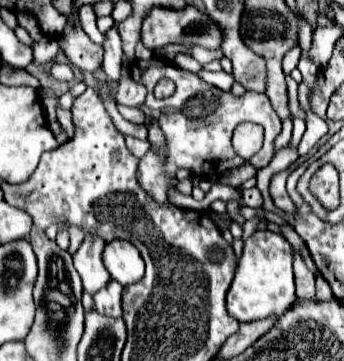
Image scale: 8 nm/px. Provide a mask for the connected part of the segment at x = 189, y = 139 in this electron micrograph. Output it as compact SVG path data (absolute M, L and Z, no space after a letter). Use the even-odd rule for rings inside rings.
M151 58L151 60L135 60L133 64L133 80L143 84L147 88L147 98L145 106L151 110L161 110L165 106L175 108L177 112L171 116L159 116L159 128L163 130L163 136L167 140L167 156L157 156L155 152L147 152L139 160L139 170L137 170L137 180L141 188L157 202L157 204L167 204L169 202L169 188L175 184L175 174L177 170L185 168L193 176L221 176L229 168L237 168L243 162L227 162L233 160L237 154L231 146L231 136L237 124L241 122L257 122L265 128L265 144L263 148L249 160L255 164L255 168L263 168L271 162L273 158L273 140L281 132L281 120L271 108L271 102L265 94L259 92L245 92L243 96L235 96L231 92L223 92L205 80L201 80L197 74L191 74L187 70L177 68L175 64L163 64L169 60L161 58ZM161 78L169 78L177 88L175 94L163 100L157 100L153 96L153 88Z

